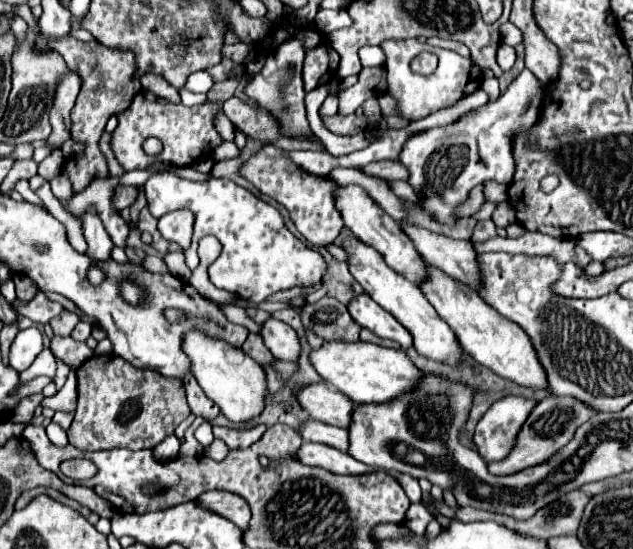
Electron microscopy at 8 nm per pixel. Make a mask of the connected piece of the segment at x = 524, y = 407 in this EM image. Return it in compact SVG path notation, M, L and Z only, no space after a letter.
M520 396L496 400L476 424L474 442L478 446L478 454L488 462L506 458L508 450L512 450L512 440L516 440L516 434L534 404L534 400Z

